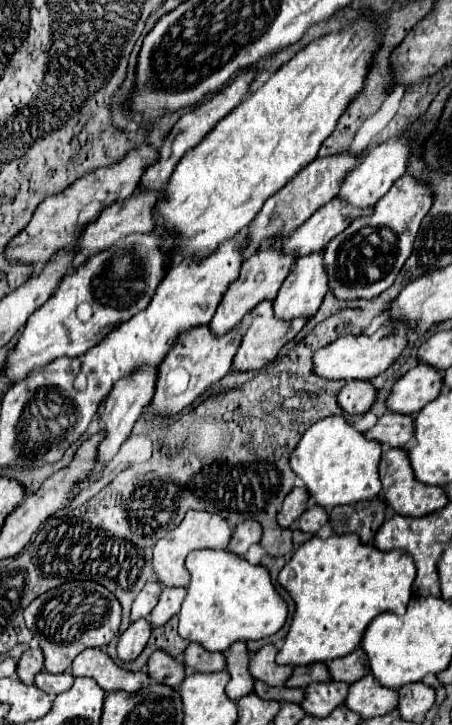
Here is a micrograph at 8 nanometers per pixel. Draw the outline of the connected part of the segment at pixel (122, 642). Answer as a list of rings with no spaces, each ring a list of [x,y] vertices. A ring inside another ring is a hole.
[[[139,619],[129,625],[129,629],[119,637],[117,643],[117,657],[121,661],[133,661],[145,649],[151,635],[151,625],[147,619]]]

